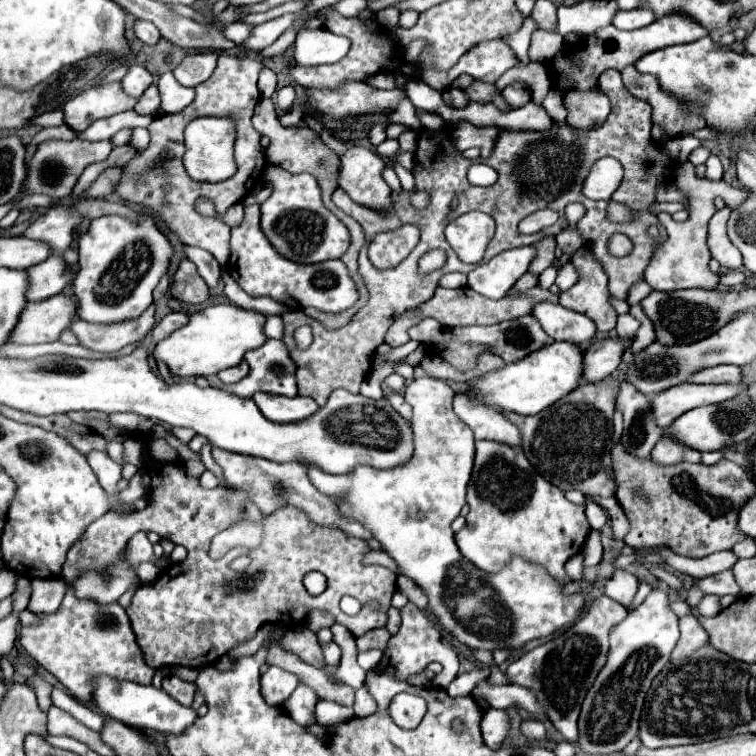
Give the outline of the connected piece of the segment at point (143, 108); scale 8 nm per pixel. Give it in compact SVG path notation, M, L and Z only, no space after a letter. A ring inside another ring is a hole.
M152 84L139 98L134 110L141 115L152 115L160 108L160 94L156 85Z

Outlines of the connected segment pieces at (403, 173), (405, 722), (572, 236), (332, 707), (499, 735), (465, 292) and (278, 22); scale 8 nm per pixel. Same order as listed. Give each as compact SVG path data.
M397 152L397 156L393 156L391 160L393 160L393 168L395 168L395 172L397 172L397 176L399 176L399 180L401 180L401 188L405 188L405 190L413 190L415 188L415 182L413 182L413 176L411 176L411 172L409 170L405 170L399 162L397 162L397 158L399 158L399 154L401 152Z
M407 692L397 694L389 705L389 715L395 724L407 730L417 728L426 712L425 700Z
M567 228L565 232L561 232L557 236L557 246L561 248L563 254L573 256L577 252L577 248L581 248L581 244L583 244L583 238L575 232L575 228Z
M319 700L317 708L315 708L315 716L317 716L317 722L319 722L319 724L333 726L333 724L339 724L339 722L347 722L347 720L351 720L355 714L353 714L353 708L341 706L341 704L337 704L337 702Z
M489 708L483 716L483 722L485 724L485 734L483 734L483 740L485 744L491 748L491 750L497 750L501 748L501 744L505 742L507 734L509 734L509 718L505 714L505 710L497 710L497 708Z
M469 286L465 288L457 288L457 290L447 290L447 288L437 288L435 290L435 296L431 300L427 300L425 304L421 304L419 308L413 308L413 310L407 310L405 314L401 314L393 326L389 328L387 336L385 336L385 342L395 348L395 346L401 346L407 342L407 335L409 328L413 324L419 324L421 320L425 318L435 318L439 320L441 324L445 326L471 326L471 324L499 324L499 322L505 322L505 320L513 320L513 318L519 318L519 316L525 316L533 310L533 306L541 300L547 300L547 302L557 302L557 296L551 294L549 290L543 290L541 286L535 286L531 290L527 290L525 294L519 294L519 296L505 296L501 300L489 300L477 292L473 292Z
M285 14L285 16L281 16L281 18L275 18L275 20L269 20L269 22L265 22L265 24L255 26L253 34L243 42L243 46L245 46L247 50L261 52L263 48L271 46L271 44L291 26L291 22L293 22L295 16L297 16L297 14Z

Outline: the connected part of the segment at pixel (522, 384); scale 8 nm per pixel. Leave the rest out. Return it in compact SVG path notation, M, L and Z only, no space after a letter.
M553 342L537 352L531 352L515 364L507 364L503 370L495 370L479 380L471 380L469 386L475 386L479 392L469 396L481 400L493 408L511 410L517 414L537 414L557 402L561 396L567 396L583 380L583 348L573 342Z

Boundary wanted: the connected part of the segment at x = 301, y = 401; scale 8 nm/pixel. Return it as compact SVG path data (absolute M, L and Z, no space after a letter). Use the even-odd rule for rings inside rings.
M257 392L253 394L255 404L273 422L297 422L307 416L311 416L319 406L313 398L307 396L277 396L277 394L265 394Z

